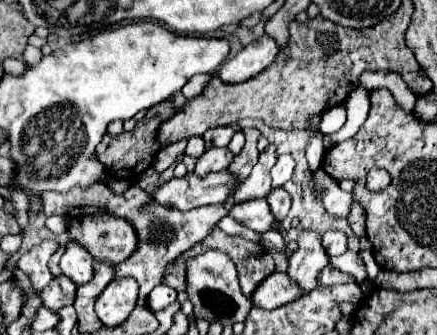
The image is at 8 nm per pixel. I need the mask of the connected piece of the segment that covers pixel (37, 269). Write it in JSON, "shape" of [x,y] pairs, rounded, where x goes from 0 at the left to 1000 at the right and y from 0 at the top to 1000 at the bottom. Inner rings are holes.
{"shape":[[[103,716],[89,734],[80,734],[76,746],[66,746],[62,758],[53,758],[39,788],[66,824],[80,878],[94,872],[103,860],[103,848],[112,848],[121,836],[121,818],[117,818],[108,782],[130,752],[130,740],[135,740],[135,728],[126,716]]]}

